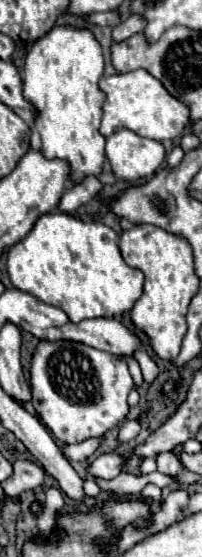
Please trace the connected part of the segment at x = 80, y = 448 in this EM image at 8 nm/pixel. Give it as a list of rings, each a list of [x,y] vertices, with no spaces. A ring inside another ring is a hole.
[[[102,435],[100,437],[90,437],[90,439],[84,439],[80,443],[74,443],[74,445],[62,445],[60,451],[68,461],[80,463],[80,461],[86,461],[90,455],[94,455],[98,451],[98,447],[102,445],[102,441],[104,441]]]

